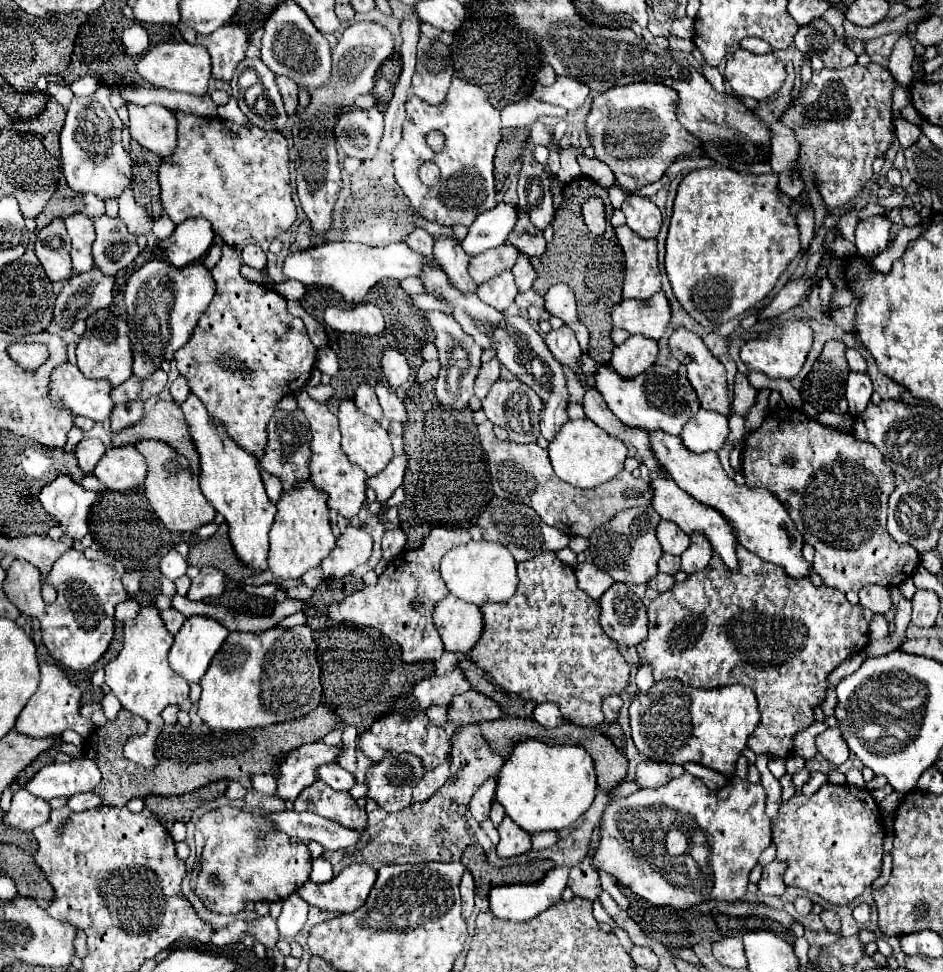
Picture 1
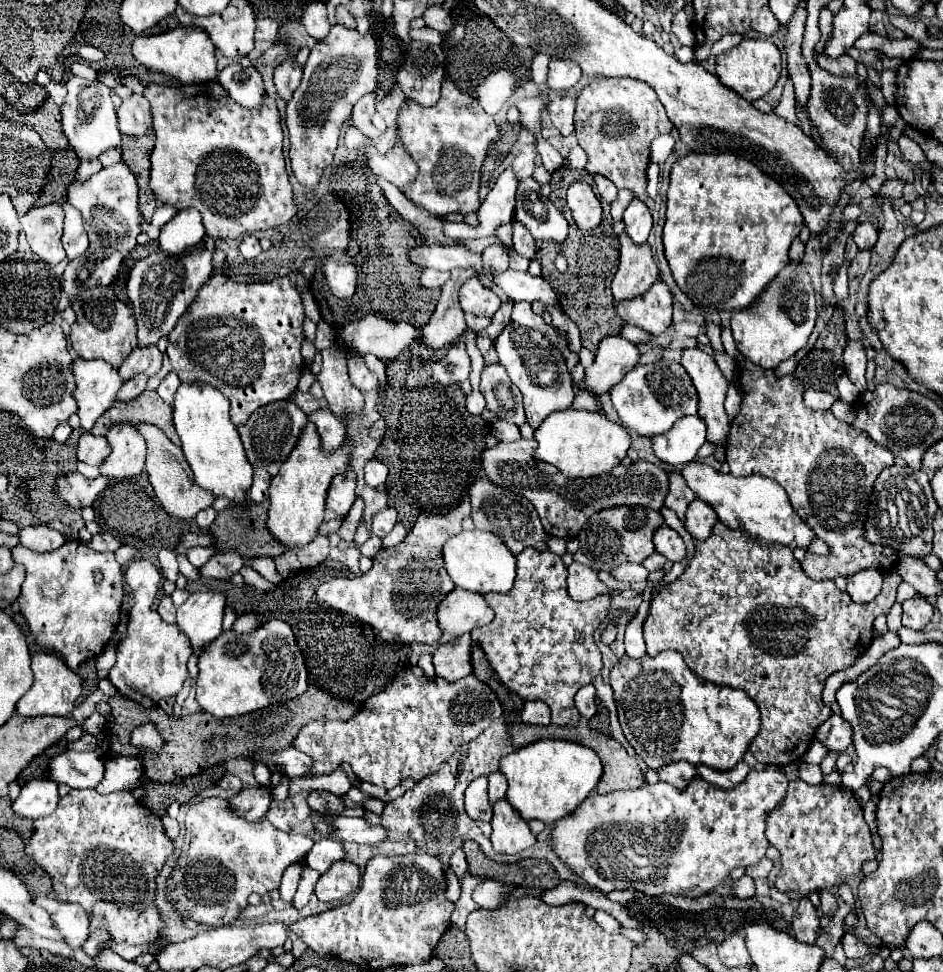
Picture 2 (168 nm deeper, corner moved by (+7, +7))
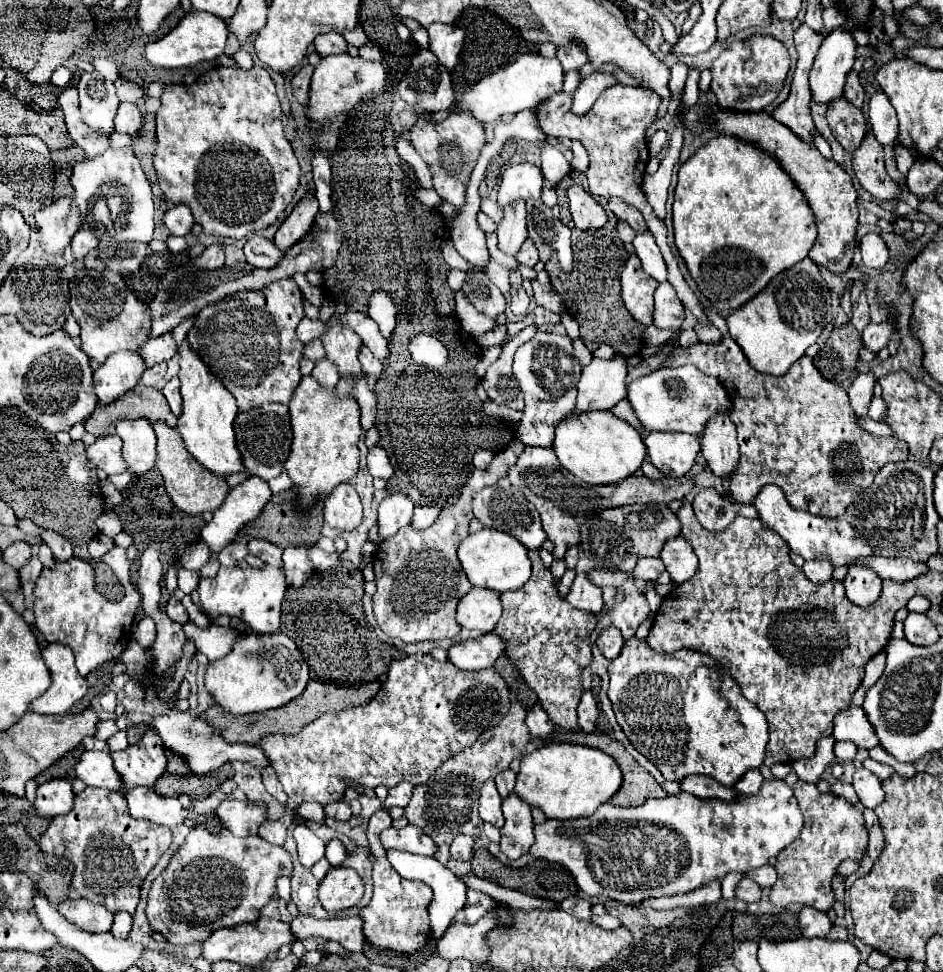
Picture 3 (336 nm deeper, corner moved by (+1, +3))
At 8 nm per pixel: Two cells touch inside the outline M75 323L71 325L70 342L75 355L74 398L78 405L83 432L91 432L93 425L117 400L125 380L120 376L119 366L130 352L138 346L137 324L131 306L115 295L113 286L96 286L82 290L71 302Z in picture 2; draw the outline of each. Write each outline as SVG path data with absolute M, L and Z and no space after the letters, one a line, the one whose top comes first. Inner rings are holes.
M96 286L82 290L71 302L75 323L71 325L70 342L75 357L102 359L116 368L138 346L137 324L131 306L115 295L113 286Z
M74 357L73 373L75 376L74 398L79 408L77 415L79 415L83 432L91 432L99 417L116 402L118 391L125 380L120 376L119 368L102 359L85 360Z

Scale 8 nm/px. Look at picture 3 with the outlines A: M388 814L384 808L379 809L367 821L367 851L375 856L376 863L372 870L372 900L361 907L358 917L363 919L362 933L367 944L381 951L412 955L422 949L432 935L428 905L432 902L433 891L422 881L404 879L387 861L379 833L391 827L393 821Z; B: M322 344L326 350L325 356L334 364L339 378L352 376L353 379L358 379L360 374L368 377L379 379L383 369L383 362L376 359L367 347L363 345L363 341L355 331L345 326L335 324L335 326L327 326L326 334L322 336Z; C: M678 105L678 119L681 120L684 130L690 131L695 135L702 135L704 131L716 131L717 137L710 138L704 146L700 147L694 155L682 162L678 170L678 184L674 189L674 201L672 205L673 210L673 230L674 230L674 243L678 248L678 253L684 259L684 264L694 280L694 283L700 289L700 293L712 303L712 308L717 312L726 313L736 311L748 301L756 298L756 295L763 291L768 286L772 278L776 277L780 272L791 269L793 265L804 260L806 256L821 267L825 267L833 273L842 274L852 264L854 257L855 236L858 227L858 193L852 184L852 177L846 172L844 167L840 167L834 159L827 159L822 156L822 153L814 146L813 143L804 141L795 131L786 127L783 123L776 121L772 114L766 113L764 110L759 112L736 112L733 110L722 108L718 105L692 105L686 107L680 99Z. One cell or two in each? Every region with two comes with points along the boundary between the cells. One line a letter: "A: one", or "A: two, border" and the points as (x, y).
A: one
B: two, border (362, 343), (357, 353), (357, 359), (363, 373)
C: two, border (719, 136), (736, 137), (767, 152), (803, 195), (816, 230), (808, 255)

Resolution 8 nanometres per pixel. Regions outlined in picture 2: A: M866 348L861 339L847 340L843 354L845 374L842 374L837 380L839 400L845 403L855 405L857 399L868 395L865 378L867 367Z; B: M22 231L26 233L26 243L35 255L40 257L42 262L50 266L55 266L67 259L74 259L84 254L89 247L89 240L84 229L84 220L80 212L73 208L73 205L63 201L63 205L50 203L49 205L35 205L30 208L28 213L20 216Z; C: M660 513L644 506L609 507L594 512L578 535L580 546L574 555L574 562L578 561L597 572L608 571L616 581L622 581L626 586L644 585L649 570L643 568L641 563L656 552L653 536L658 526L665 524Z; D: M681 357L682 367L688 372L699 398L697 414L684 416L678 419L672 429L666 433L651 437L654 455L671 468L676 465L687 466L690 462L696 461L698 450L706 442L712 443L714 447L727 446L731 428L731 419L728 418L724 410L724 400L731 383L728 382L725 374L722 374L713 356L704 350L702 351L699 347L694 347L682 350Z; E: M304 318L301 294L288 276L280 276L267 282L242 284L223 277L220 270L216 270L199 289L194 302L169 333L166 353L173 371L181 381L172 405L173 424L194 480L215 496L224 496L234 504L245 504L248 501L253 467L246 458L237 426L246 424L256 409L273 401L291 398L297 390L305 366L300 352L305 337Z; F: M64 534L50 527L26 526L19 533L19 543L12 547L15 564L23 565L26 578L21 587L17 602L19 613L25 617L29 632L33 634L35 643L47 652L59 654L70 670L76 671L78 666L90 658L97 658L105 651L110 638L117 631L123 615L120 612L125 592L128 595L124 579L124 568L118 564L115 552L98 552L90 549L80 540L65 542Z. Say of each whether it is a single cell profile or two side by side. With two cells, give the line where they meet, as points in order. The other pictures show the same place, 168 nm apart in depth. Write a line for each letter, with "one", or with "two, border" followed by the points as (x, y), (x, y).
A: two, border (846, 373), (848, 379), (863, 395)
B: two, border (63, 205), (64, 218), (60, 241), (63, 251), (67, 256)
C: two, border (640, 564), (627, 561), (620, 563), (609, 571)
D: two, border (697, 413), (705, 425), (705, 439), (707, 441)
E: two, border (181, 382), (203, 381), (217, 388), (229, 400), (229, 417), (237, 425)
F: two, border (65, 542), (53, 550), (44, 552), (37, 552), (20, 544)

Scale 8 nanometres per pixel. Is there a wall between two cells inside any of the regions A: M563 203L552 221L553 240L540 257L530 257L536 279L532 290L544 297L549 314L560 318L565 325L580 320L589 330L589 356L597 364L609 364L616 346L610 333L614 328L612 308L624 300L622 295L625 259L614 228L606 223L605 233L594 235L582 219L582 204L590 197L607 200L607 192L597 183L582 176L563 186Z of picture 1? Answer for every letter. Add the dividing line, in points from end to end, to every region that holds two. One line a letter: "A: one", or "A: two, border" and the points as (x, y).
A: two, border (544, 296), (554, 283), (566, 283), (572, 289), (576, 299), (578, 319)

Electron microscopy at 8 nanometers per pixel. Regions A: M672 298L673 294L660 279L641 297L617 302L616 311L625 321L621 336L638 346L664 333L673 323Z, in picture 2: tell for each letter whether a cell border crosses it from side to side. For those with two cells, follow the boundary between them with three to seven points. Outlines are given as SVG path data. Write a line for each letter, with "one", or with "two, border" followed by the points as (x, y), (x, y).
A: two, border (625, 324), (629, 323), (638, 326), (653, 335)

